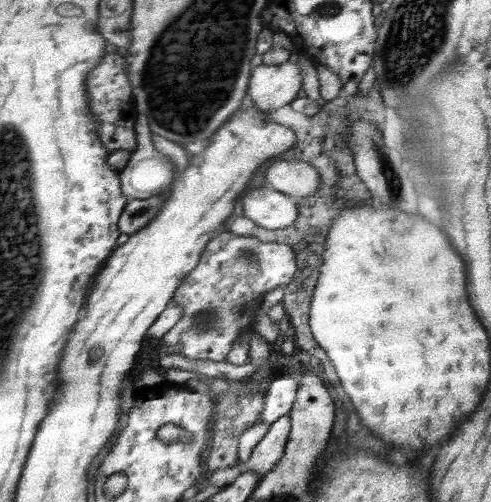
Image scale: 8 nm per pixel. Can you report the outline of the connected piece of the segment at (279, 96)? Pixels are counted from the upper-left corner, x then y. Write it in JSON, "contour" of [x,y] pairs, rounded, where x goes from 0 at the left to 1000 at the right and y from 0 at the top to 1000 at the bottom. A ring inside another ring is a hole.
{"contour":[[[580,122],[560,131],[527,129],[511,137],[503,191],[523,219],[552,225],[605,193],[617,149],[609,124]]]}

